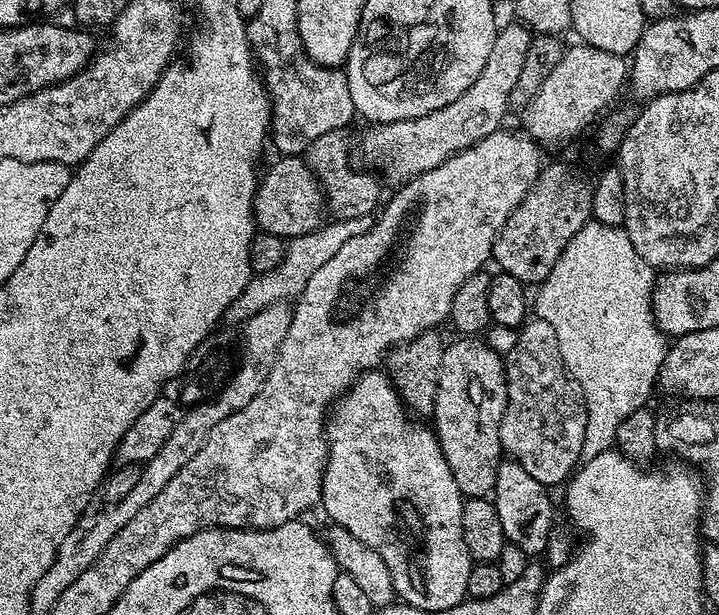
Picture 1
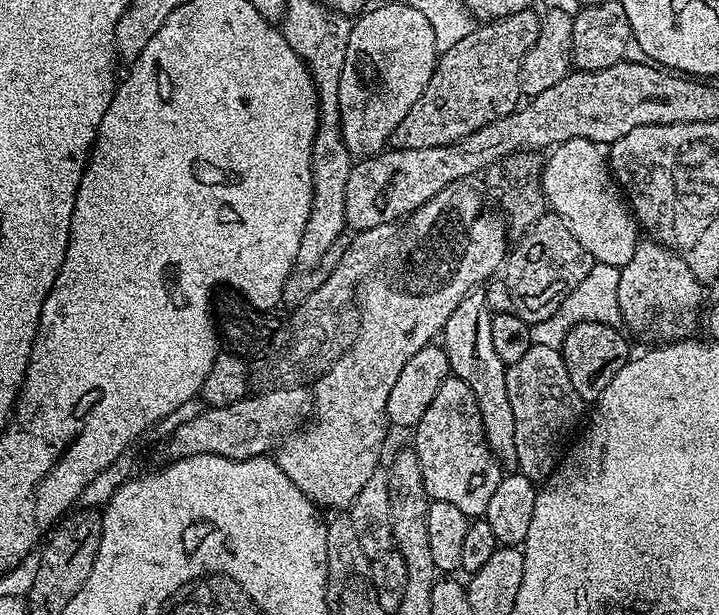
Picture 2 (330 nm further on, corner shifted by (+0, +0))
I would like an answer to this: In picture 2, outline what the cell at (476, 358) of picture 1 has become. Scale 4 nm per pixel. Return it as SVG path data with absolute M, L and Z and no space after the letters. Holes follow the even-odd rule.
M451 374L444 377L438 386L434 398L430 398L430 406L426 406L426 414L416 423L416 448L414 454L420 463L424 488L432 500L450 502L450 506L458 506L462 514L469 518L483 517L486 506L490 506L490 497L498 490L498 482L502 475L501 461L492 454L490 446L484 440L484 423L482 414L478 414L478 398L474 398L474 390L462 378Z

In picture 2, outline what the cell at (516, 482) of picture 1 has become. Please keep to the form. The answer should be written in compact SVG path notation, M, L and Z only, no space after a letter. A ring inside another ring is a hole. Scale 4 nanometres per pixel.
M483 291L466 293L446 322L442 333L442 347L448 356L451 375L462 378L462 382L466 382L474 390L474 398L478 398L478 414L482 414L484 423L484 440L490 446L493 456L505 465L512 466L516 462L514 409L510 407L510 394L506 394L508 369L502 358L498 358L494 342L490 338L491 317Z

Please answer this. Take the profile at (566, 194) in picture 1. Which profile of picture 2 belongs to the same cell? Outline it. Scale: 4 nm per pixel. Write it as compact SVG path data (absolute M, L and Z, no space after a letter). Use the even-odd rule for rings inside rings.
M557 214L542 215L511 245L502 265L502 278L510 290L512 311L530 325L550 318L562 306L564 299L590 274L593 259Z

